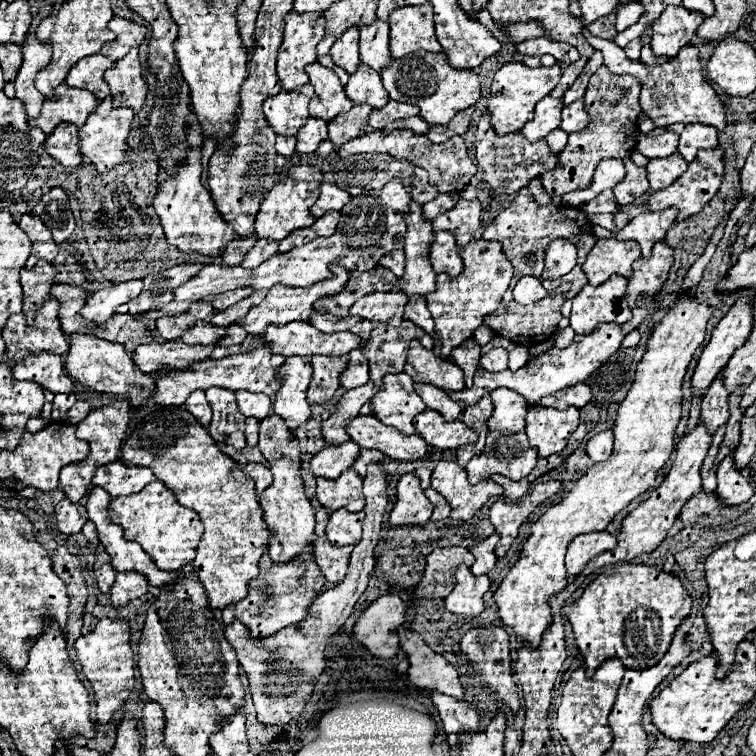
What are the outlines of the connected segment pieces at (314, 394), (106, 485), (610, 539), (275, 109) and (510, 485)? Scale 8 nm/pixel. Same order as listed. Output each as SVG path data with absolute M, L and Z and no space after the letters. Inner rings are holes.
M313 356L313 376L308 388L308 403L323 404L329 402L339 388L339 376L347 368L349 356Z
M117 460L107 466L97 468L97 472L93 476L93 486L103 488L111 498L117 498L117 496L141 492L153 480L155 480L155 476L149 468L139 468L139 466L129 468L129 466L121 464L121 460Z
M607 530L579 534L569 544L569 550L567 550L567 558L565 558L567 574L577 576L591 558L595 558L597 554L607 552L607 550L611 550L615 546L617 546L617 538Z
M305 84L293 92L281 90L277 96L263 102L267 124L281 136L295 136L309 118L307 106L313 98L313 86Z
M493 474L493 478L491 478L491 480L503 486L505 496L507 496L509 500L519 500L519 498L523 498L523 496L527 494L527 490L529 490L529 482L527 482L527 478L513 482L513 480L505 478L505 476L497 476L497 474Z

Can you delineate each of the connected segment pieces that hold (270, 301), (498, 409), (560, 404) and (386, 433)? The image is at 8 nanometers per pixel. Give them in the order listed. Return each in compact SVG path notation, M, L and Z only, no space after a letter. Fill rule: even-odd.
M333 266L333 278L329 280L321 280L317 284L313 284L311 288L289 288L289 286L283 286L283 284L277 284L269 290L269 294L265 296L265 300L257 306L253 306L253 310L249 310L249 314L241 320L241 326L249 332L249 334L257 334L261 336L265 332L267 326L285 326L293 320L309 320L311 316L311 310L313 310L313 302L323 298L323 296L335 296L337 292L341 292L341 288L345 288L347 280L349 280L349 272L345 272L345 268L341 266ZM333 290L333 292L331 292Z
M497 388L491 392L493 416L489 418L489 430L507 430L517 432L525 428L527 400L507 388Z
M575 384L569 388L563 388L561 392L555 392L553 396L545 396L541 398L541 406L551 406L557 410L565 410L569 406L575 408L583 408L587 402L591 400L591 390L587 384Z
M373 414L357 416L347 424L347 434L361 448L381 450L393 460L419 460L427 452L427 442L419 436L405 436L393 426L385 426Z

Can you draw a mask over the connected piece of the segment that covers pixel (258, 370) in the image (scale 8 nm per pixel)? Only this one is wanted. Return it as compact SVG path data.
M259 346L247 354L233 354L227 358L219 358L219 360L201 360L201 362L193 362L189 368L185 370L171 370L165 374L159 374L155 378L155 392L153 392L153 400L159 406L183 406L187 396L193 390L207 390L211 386L219 386L219 388L227 388L227 390L247 390L247 392L263 392L269 398L273 398L277 394L277 388L281 386L281 382L277 380L275 372L277 368L285 362L283 356L277 356L271 352L269 346Z

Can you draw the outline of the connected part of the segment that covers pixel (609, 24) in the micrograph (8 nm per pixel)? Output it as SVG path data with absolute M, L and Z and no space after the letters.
M615 10L611 14L607 14L605 18L595 20L587 28L593 30L595 36L601 36L601 38L607 38L607 40L615 40L615 36L617 36L617 30L615 30Z

